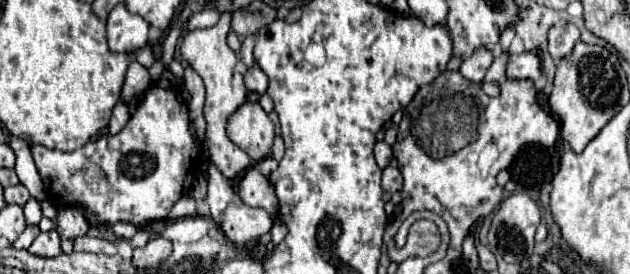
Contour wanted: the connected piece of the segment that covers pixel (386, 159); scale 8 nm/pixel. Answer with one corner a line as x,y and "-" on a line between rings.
379,141
379,143
375,145
375,159
377,159
377,165
379,165
381,169
385,169
385,167
391,163
391,157
393,157
391,145
387,145
385,141

